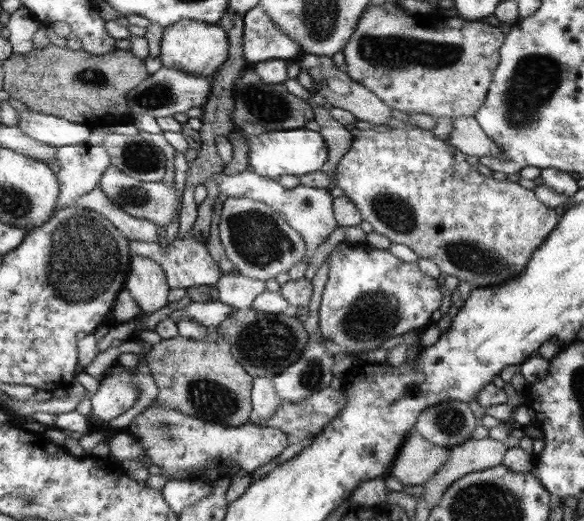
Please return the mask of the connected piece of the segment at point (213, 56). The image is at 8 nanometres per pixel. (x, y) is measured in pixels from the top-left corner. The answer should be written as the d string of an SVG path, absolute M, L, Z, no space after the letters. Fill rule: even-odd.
M183 20L181 23L164 27L159 59L163 66L195 76L211 77L211 74L215 74L228 60L227 48L230 48L230 40L226 29L219 24Z

